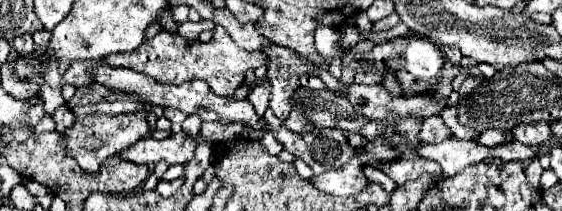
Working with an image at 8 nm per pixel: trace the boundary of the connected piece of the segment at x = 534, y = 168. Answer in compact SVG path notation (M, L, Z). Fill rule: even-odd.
M533 159L533 161L527 165L527 169L525 169L525 175L527 175L527 179L529 179L531 187L539 189L539 177L541 177L541 173L543 173L543 169L541 169L539 161L537 161L537 159Z

